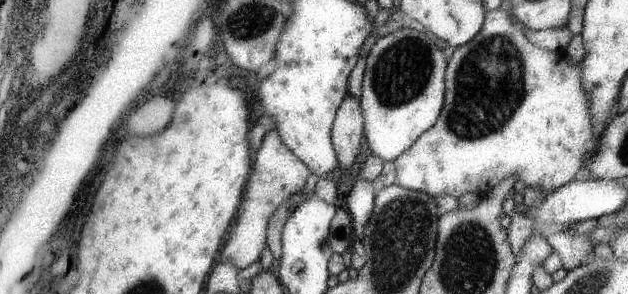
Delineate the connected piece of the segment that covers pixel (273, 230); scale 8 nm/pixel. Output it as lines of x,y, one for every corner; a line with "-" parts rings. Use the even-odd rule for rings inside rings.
301,192
290,195
274,209
274,212
268,219
265,245
268,246
273,258
276,260
279,260
281,257
281,230
283,224
286,222
287,216
306,198
308,196

